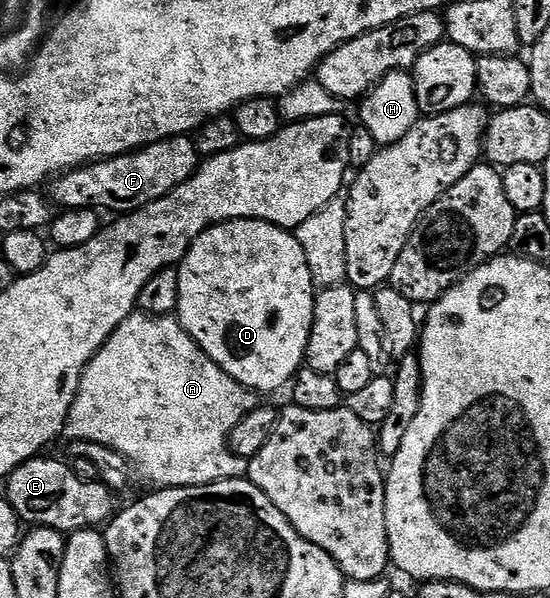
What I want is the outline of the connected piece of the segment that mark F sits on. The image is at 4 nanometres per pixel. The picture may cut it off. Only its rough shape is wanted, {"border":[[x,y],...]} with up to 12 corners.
{"border":[[193,137],[57,175],[62,210],[121,216],[168,196],[192,177]]}

